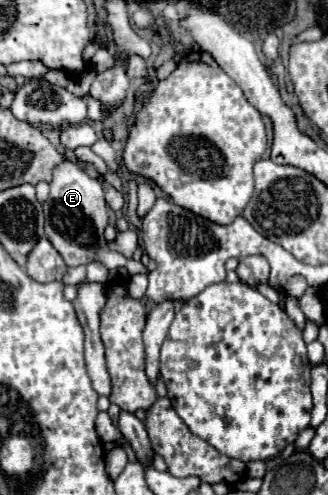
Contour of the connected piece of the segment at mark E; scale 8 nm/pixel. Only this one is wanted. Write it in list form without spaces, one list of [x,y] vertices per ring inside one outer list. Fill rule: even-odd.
[[[64,159],[60,165],[54,167],[54,175],[50,181],[50,197],[44,203],[46,215],[46,235],[48,241],[56,247],[56,251],[64,257],[66,265],[82,265],[90,261],[102,261],[108,269],[122,267],[126,259],[120,253],[114,253],[106,247],[104,229],[108,225],[106,201],[102,185],[88,177],[80,163]]]

